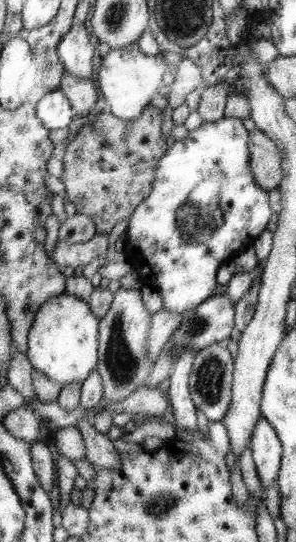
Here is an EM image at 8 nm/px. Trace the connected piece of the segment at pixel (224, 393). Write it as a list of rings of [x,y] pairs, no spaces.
[[[225,343],[211,344],[195,355],[189,375],[191,396],[196,408],[205,413],[212,426],[223,420],[228,411],[232,399],[231,374],[233,371],[234,360]]]

